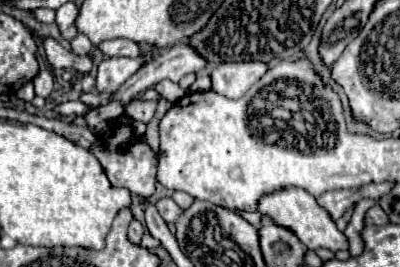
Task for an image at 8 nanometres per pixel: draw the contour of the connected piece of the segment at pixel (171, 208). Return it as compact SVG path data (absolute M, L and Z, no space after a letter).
M164 197L164 199L156 201L156 209L158 209L158 213L162 215L162 219L166 223L174 223L180 217L180 213L182 213L182 209L170 197Z

